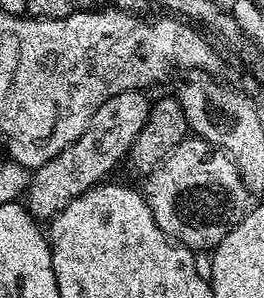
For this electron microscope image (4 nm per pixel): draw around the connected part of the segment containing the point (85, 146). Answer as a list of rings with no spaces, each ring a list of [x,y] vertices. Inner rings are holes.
[[[129,89],[120,95],[112,95],[98,109],[98,114],[90,120],[90,126],[60,155],[56,155],[50,162],[33,170],[28,181],[28,208],[35,218],[49,219],[55,217],[68,203],[80,195],[84,195],[95,185],[105,182],[106,177],[118,161],[127,160],[132,143],[144,126],[148,123],[148,115],[152,104],[151,98],[146,98],[145,92]]]

